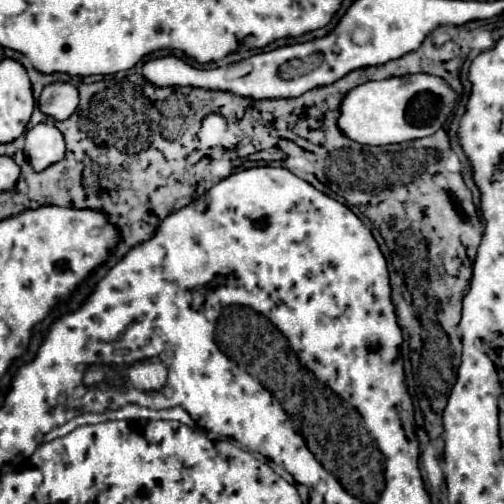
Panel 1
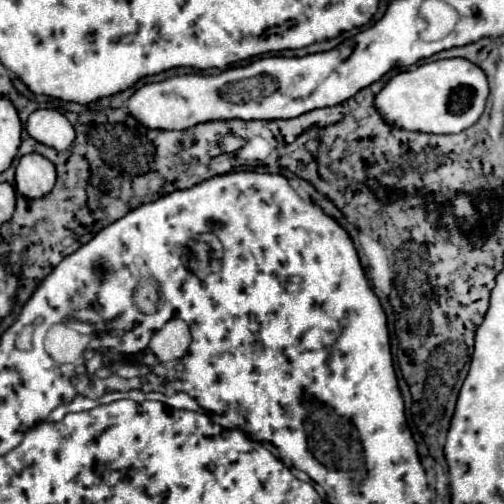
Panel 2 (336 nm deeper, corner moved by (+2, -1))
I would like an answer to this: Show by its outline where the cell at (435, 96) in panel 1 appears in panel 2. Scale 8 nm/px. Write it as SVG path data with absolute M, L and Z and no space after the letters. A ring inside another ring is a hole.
M443 59L397 73L375 97L375 105L387 121L403 129L425 133L459 133L477 123L489 97L487 77L481 67L467 59Z

